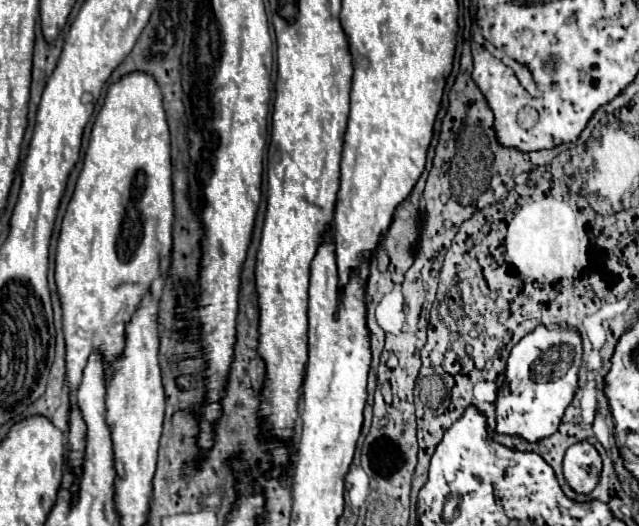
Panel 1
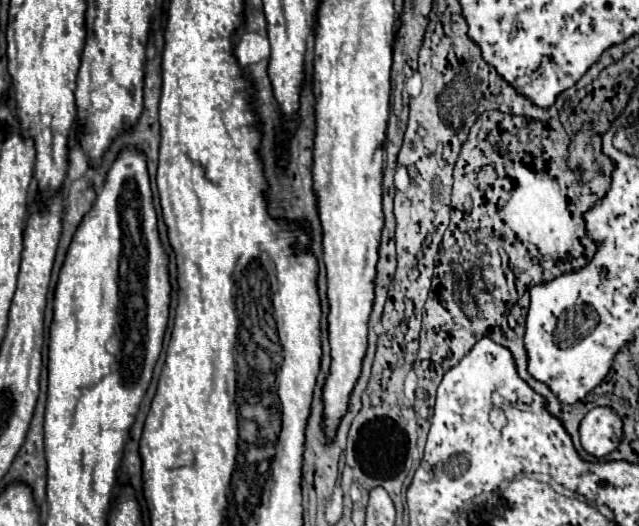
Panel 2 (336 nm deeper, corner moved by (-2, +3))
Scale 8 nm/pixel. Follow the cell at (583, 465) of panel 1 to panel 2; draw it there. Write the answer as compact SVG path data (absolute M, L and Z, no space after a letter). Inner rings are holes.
M593 408L581 420L579 436L581 436L581 446L585 448L587 454L603 458L611 454L623 438L621 420L611 408Z

